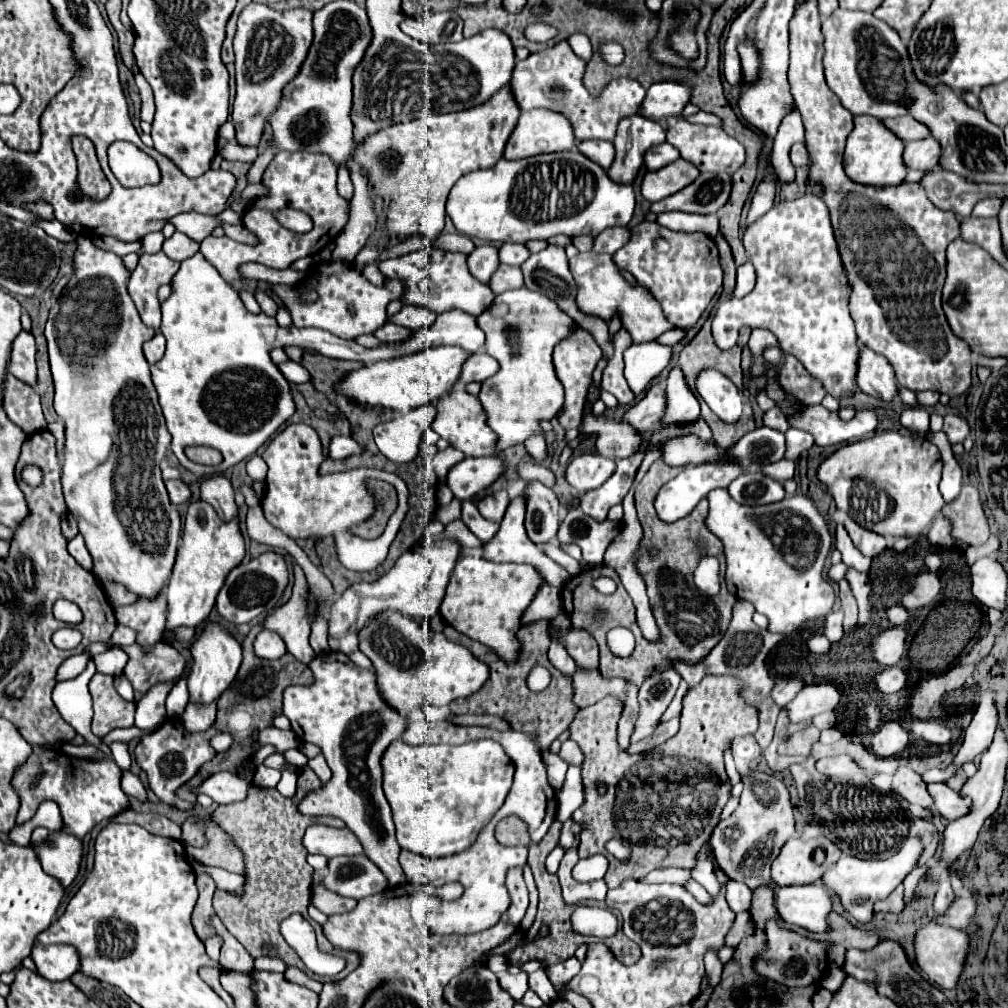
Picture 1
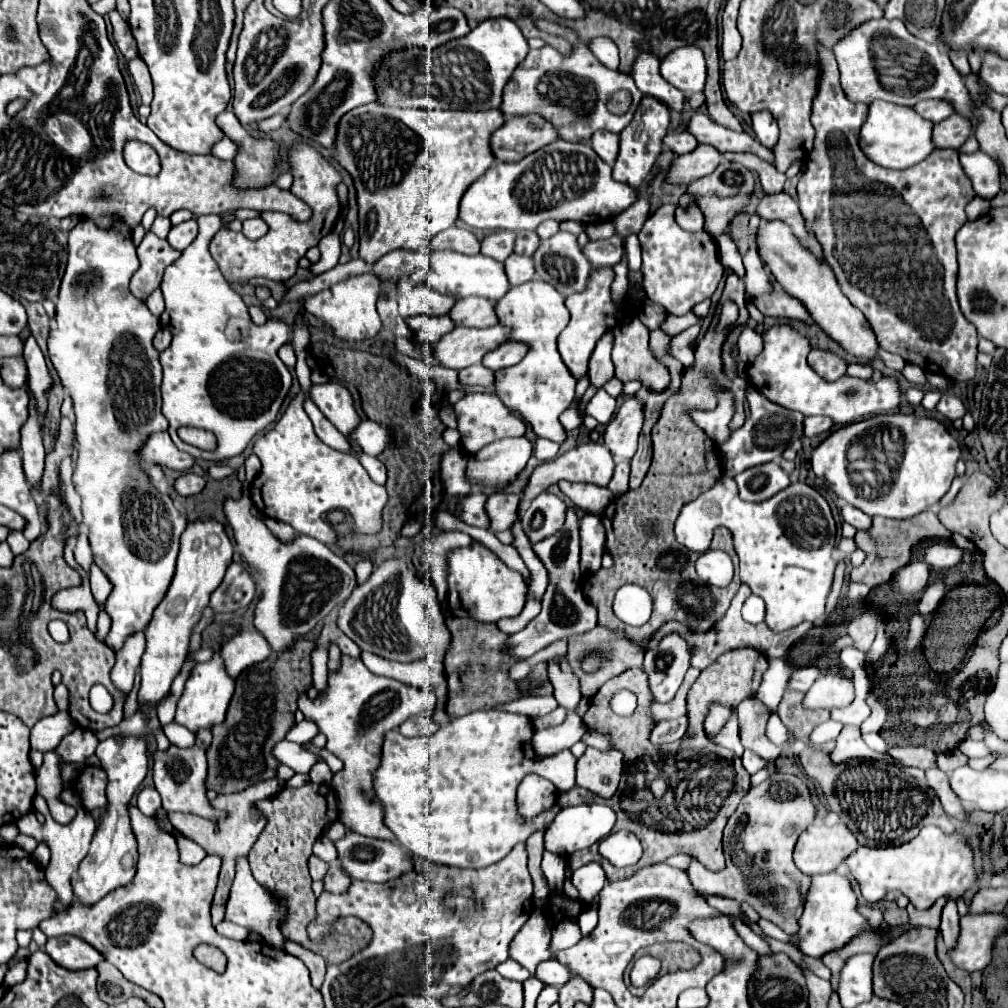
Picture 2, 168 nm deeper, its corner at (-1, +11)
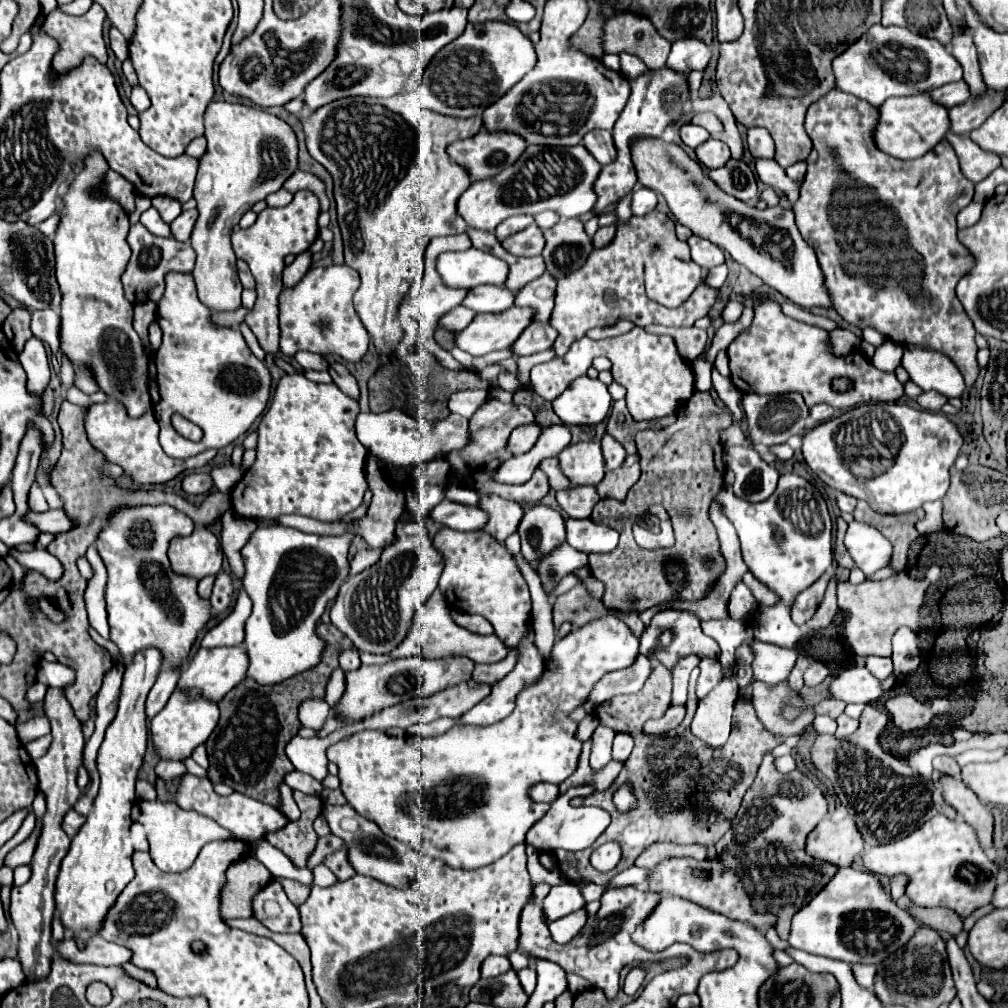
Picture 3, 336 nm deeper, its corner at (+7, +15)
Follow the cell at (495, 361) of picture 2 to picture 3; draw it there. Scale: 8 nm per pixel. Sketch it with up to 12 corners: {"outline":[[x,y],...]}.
{"outline":[[532,322],[510,350],[530,356],[552,348],[556,330]]}

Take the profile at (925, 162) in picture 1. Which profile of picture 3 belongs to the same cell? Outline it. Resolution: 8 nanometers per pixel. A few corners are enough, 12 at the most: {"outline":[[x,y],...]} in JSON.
{"outline":[[1002,94],[950,108],[950,132],[970,134],[1000,106]]}

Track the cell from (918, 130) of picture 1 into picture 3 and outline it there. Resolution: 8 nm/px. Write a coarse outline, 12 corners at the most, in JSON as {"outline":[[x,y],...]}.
{"outline":[[964,80],[932,90],[930,98],[944,108],[968,100]]}

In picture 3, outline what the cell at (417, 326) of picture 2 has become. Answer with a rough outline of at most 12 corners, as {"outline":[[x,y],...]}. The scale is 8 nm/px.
{"outline":[[456,306],[440,318],[440,328],[460,332],[476,312]]}

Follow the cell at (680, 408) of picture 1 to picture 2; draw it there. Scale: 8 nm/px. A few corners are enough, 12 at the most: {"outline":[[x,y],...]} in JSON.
{"outline":[[732,396],[716,412],[692,412],[692,420],[724,444],[732,430]]}

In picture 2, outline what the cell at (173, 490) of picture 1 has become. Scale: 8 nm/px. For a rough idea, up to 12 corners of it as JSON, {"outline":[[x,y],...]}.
{"outline":[[184,472],[176,480],[182,496],[198,494],[206,480],[198,474]]}

